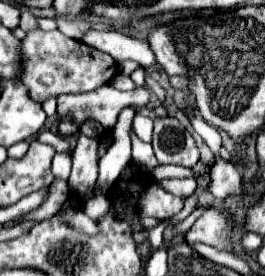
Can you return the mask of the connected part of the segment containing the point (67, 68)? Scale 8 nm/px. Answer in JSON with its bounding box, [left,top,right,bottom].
[23,31,115,101]

